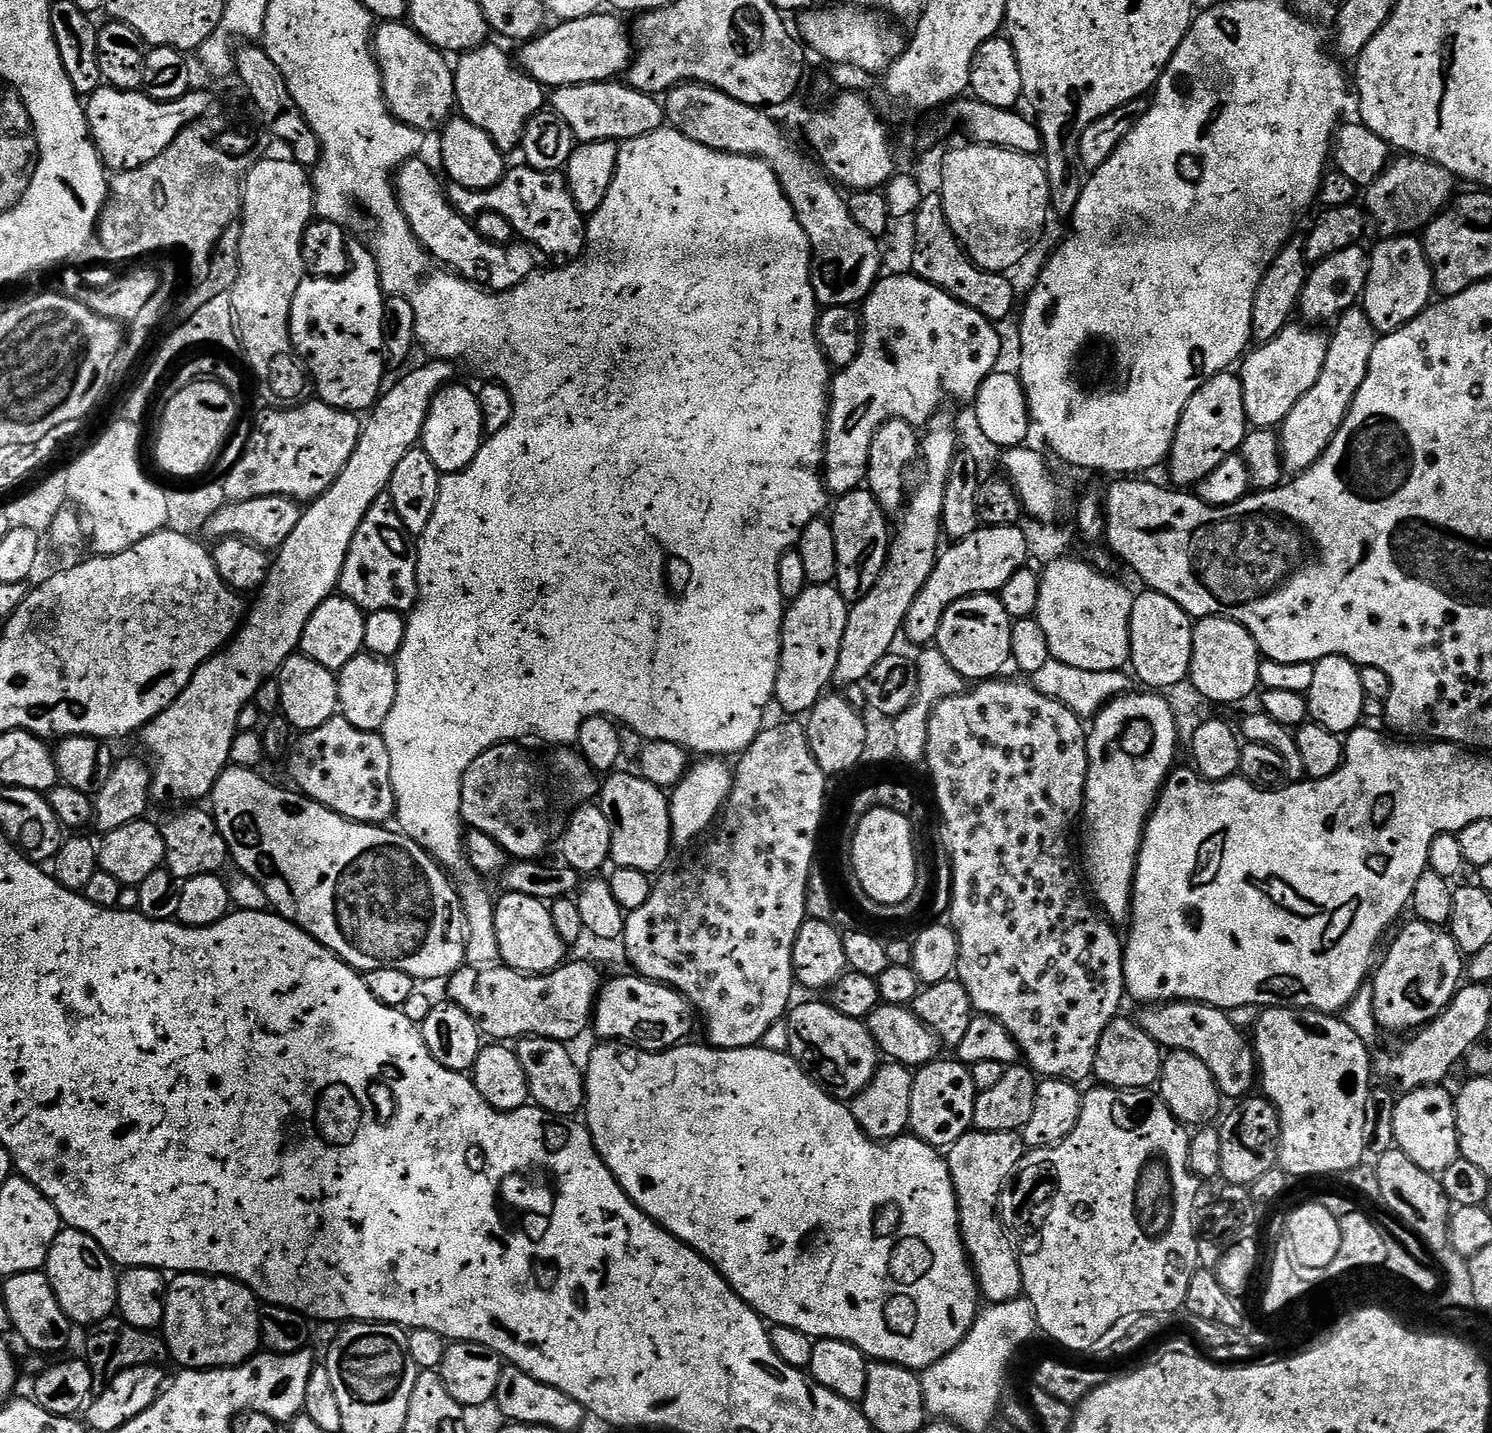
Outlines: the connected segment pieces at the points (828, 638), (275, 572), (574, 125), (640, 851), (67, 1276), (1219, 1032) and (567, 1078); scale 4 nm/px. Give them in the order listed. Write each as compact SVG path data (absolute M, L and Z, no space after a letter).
M813 584L805 588L802 594L798 594L798 598L791 601L787 605L784 613L784 625L780 631L780 669L778 670L778 678L776 679L776 694L774 697L775 707L781 708L784 712L789 712L789 717L796 718L801 714L807 714L811 712L813 706L820 701L821 696L825 695L829 691L830 685L832 684L832 675L834 670L838 666L838 654L842 650L842 634L846 634L846 622L848 621L848 609L850 607L849 601L842 598L842 594L832 584Z
M432 358L429 364L420 364L417 368L410 369L392 389L389 387L381 395L363 421L360 441L358 446L354 446L354 454L350 454L350 462L342 470L342 474L338 474L336 481L301 511L298 526L294 526L294 534L290 534L290 538L286 538L284 545L275 553L272 569L268 572L268 581L255 593L256 601L253 604L251 601L246 623L233 639L196 671L180 697L165 712L144 725L144 744L156 755L152 773L152 794L157 801L200 802L196 800L202 799L203 796L204 799L211 797L217 778L230 764L230 746L238 731L238 714L242 714L245 706L253 703L262 682L273 679L289 656L299 649L306 622L310 622L314 610L318 610L318 606L322 606L322 602L330 599L339 589L342 566L346 562L350 542L358 526L362 526L362 518L366 518L372 503L387 493L390 478L394 478L394 466L398 466L398 462L402 462L402 458L406 458L406 454L410 454L410 450L421 443L430 402L442 388L453 383L452 368L453 365L449 361Z
M624 82L575 84L557 88L551 93L550 108L560 115L566 126L570 126L577 141L586 144L603 140L633 140L656 132L666 124L663 103L655 95L634 90Z
M613 771L605 779L609 780L605 784L603 781L598 788L599 806L606 814L606 818L610 818L611 863L618 868L642 870L649 874L659 873L665 867L663 864L667 862L668 855L674 852L672 819L668 809L669 793L663 788L646 782L639 774L631 776L628 772L620 771Z
M69 1227L60 1231L50 1246L46 1271L54 1294L62 1310L66 1310L66 1314L72 1319L73 1325L95 1326L117 1311L117 1265L112 1263L106 1250L102 1250L102 1246L94 1242L94 1238L90 1238L90 1234Z
M1178 1000L1167 1004L1141 1007L1140 1028L1164 1050L1193 1052L1214 1074L1216 1085L1225 1097L1244 1098L1257 1087L1258 1061L1253 1045L1243 1036L1225 1009L1212 1008L1209 1004L1197 1004L1195 1000Z
M526 1036L515 1045L516 1057L526 1070L528 1094L531 1103L545 1108L555 1116L575 1117L584 1106L584 1072L576 1065L574 1057L568 1053L569 1045L545 1036Z

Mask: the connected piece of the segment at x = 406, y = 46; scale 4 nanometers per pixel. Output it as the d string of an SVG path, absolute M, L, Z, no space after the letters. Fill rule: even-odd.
M384 22L375 29L374 32L374 55L377 64L380 65L380 77L384 83L384 101L388 103L388 108L392 112L395 120L400 120L406 126L417 128L422 134L435 133L437 130L443 129L444 125L448 123L450 117L453 115L456 108L456 87L454 86L454 78L452 77L454 68L451 63L447 64L445 53L441 52L439 48L435 48L432 44L427 44L416 32L416 29L404 22Z

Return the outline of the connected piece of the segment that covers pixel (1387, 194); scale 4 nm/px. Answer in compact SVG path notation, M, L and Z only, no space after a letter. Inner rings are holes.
M1419 158L1400 159L1404 160L1393 159L1384 169L1384 173L1366 188L1367 215L1371 223L1373 220L1388 236L1412 234L1423 229L1436 215L1444 211L1454 196L1454 178L1445 168Z

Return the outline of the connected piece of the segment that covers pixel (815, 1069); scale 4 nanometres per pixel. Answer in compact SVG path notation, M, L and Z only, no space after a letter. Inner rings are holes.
M828 1002L798 1004L786 1016L789 1028L788 1055L793 1056L817 1084L824 1085L829 1092L850 1102L872 1081L882 1063L882 1053L867 1023L842 1014Z

